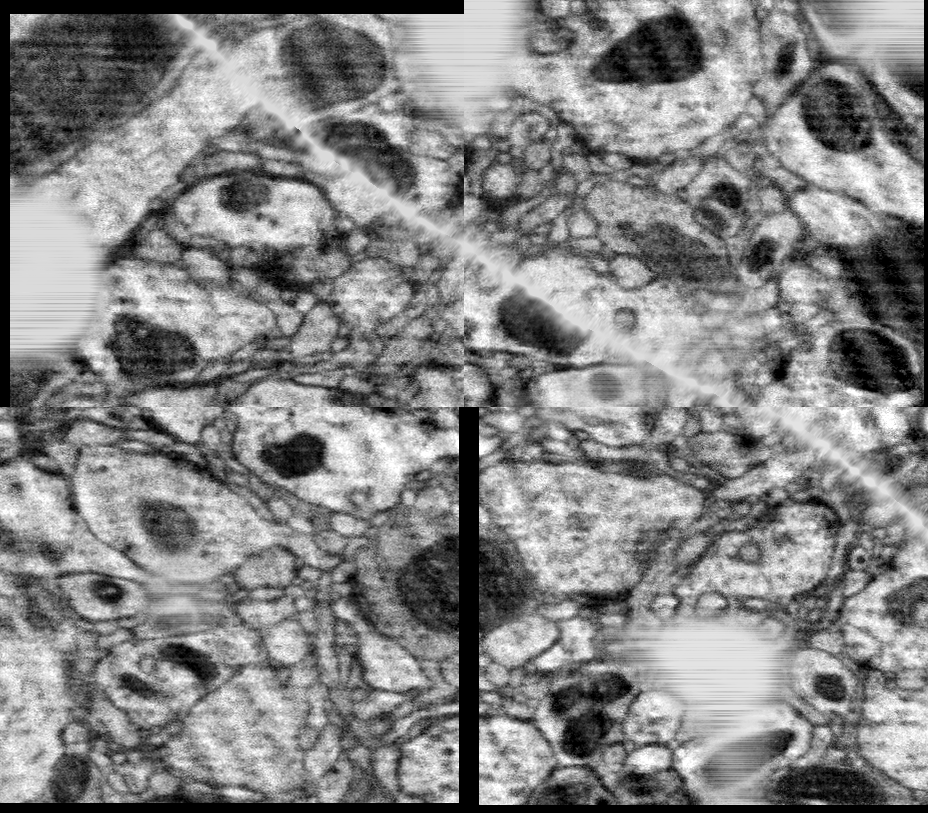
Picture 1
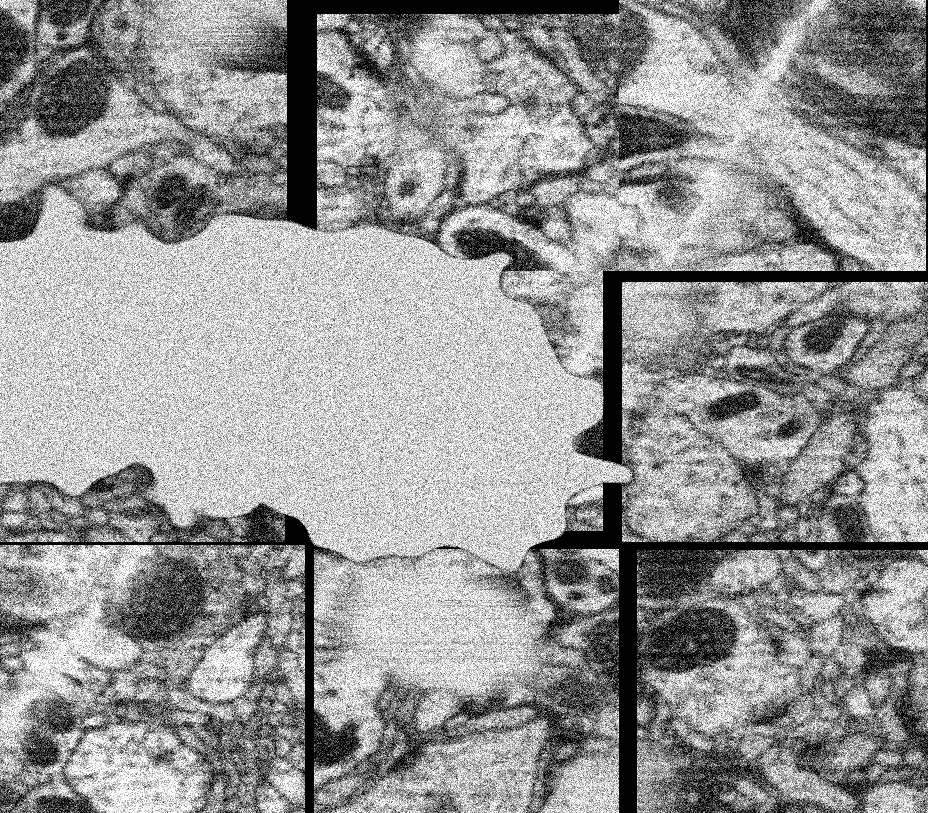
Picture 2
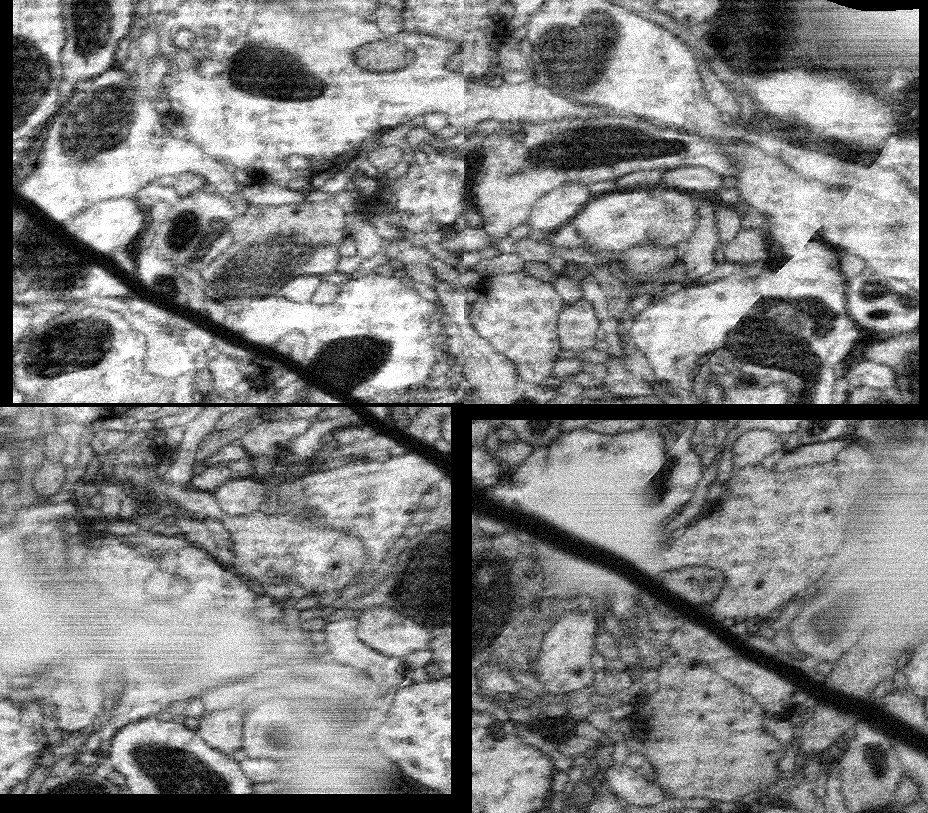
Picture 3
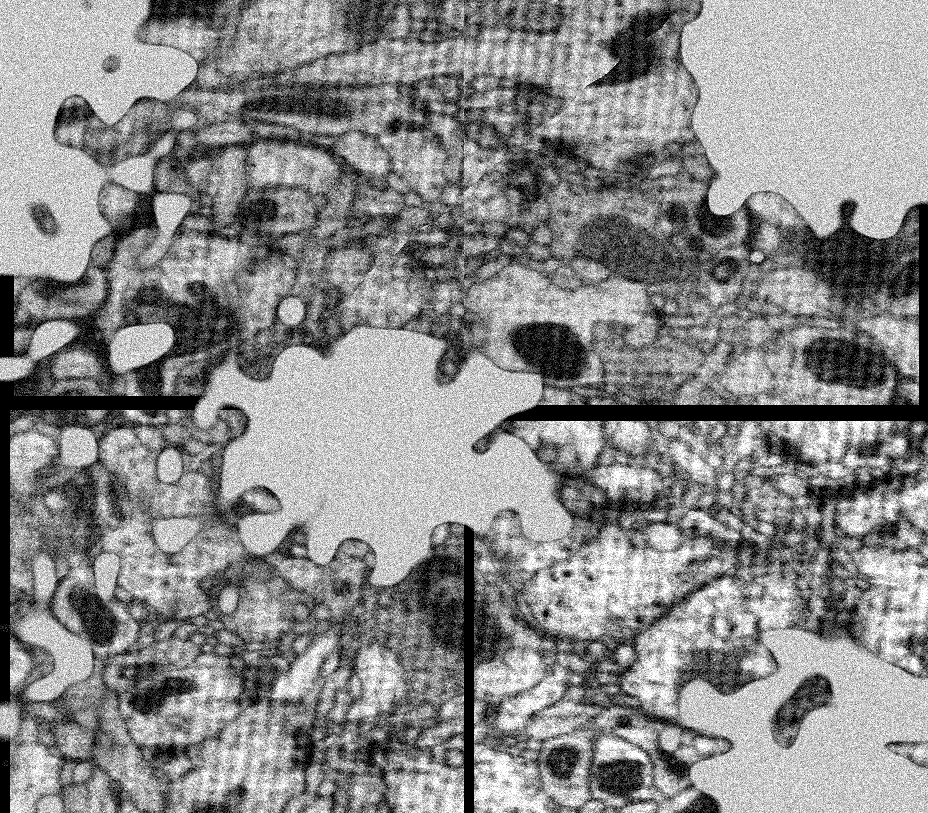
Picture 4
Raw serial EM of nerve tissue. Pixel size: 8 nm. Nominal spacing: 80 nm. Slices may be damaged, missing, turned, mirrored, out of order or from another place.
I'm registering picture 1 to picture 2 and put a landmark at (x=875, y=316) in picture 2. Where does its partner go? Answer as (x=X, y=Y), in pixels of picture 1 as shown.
(x=46, y=567)

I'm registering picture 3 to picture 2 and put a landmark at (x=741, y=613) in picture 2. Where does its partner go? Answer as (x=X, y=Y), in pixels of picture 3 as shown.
(x=120, y=319)

